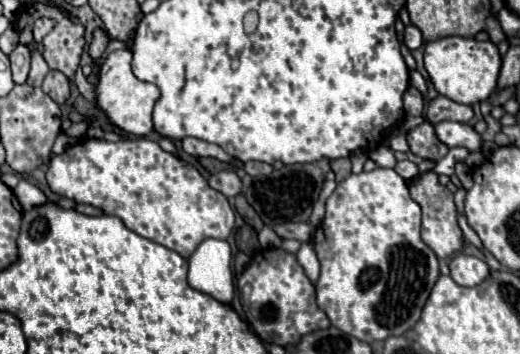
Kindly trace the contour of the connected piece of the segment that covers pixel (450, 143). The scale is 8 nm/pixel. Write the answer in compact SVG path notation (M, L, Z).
M441 121L435 125L435 135L447 147L467 147L471 151L481 151L481 137L465 123Z

